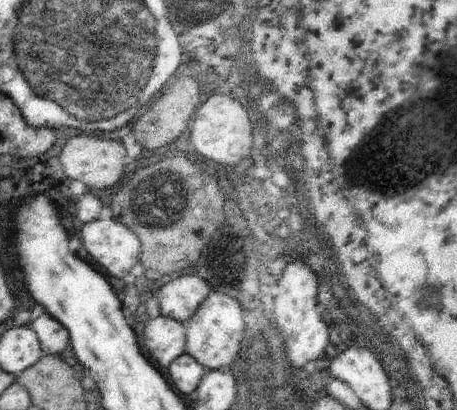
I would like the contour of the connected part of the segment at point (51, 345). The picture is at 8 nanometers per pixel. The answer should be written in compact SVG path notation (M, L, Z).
M43 313L33 323L28 324L41 343L41 350L44 355L61 356L65 349L68 349L70 343L69 331L67 327L57 323L51 315Z

